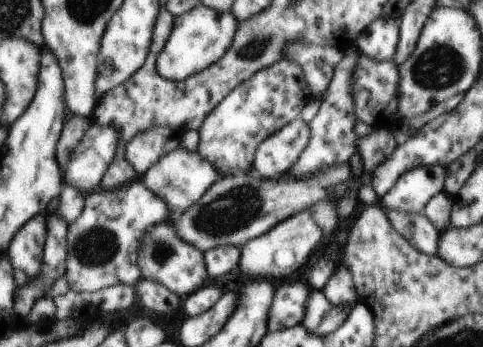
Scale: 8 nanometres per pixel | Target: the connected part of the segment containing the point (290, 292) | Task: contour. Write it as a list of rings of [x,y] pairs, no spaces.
[[[305,281],[286,283],[275,290],[275,297],[268,311],[267,328],[280,331],[298,325],[304,319],[305,304],[310,299],[310,287]]]

